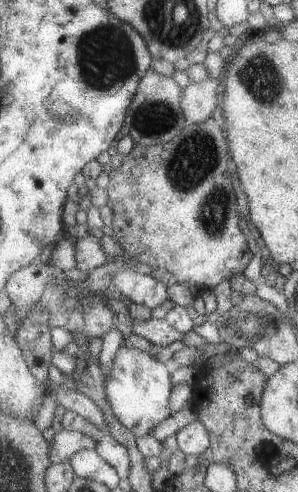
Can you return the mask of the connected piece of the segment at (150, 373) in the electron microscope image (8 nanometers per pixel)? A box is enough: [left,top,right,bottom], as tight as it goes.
[105,345,175,438]

